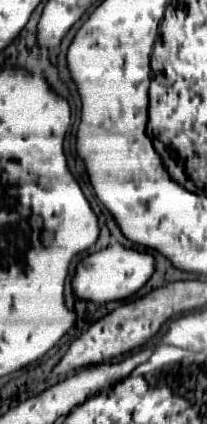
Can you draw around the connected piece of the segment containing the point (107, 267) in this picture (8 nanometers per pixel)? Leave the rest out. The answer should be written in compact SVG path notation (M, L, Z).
M115 243L115 245L109 245L101 251L97 251L97 253L91 253L87 257L83 257L77 263L75 275L71 279L73 293L75 293L77 299L91 301L95 305L127 299L147 283L153 269L155 269L155 261L149 253L139 253L135 249L127 249L119 243Z

